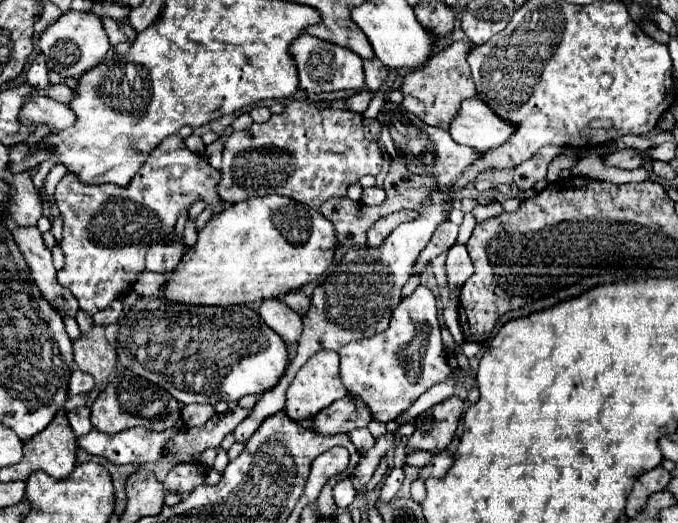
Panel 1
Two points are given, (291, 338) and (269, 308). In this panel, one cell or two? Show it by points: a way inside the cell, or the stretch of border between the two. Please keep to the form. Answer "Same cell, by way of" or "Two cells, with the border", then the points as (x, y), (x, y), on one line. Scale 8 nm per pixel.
Same cell, by way of (277, 322)

